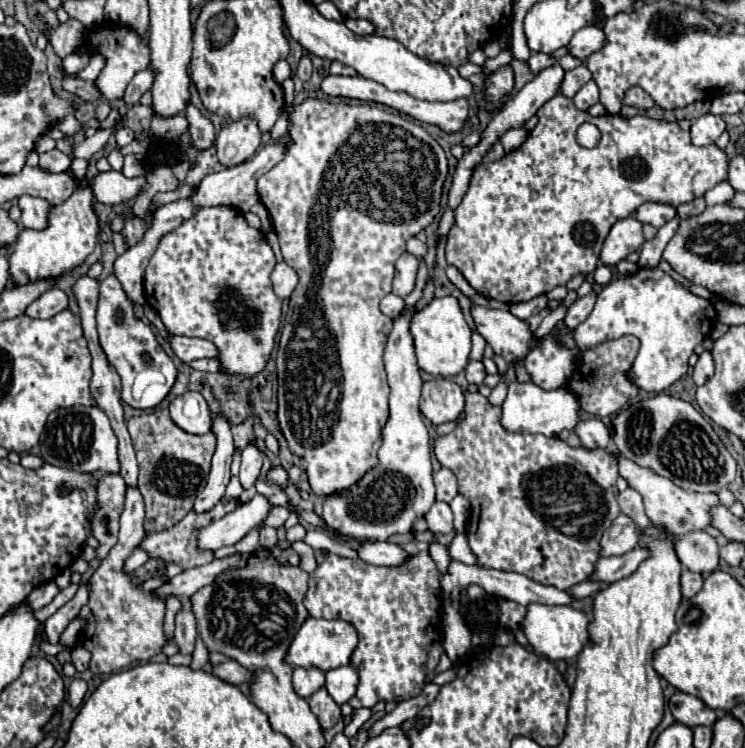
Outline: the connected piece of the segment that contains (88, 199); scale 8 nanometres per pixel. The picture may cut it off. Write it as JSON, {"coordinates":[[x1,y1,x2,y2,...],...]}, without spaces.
{"coordinates":[[75,158,70,166,72,175,81,181,81,187,75,189,71,197,51,207,49,211,49,225,45,229,23,229,11,249,11,275,15,283,35,281,41,277,61,277,81,265,85,257,95,249,97,245,97,233,99,233,99,219,97,211,93,207,93,194,87,181,89,161]]}

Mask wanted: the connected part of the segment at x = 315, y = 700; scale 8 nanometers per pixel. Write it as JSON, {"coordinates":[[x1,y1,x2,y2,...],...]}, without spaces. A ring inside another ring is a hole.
{"coordinates":[[319,689,309,697,309,707,315,713,321,729,331,729,339,719,341,719,341,709,339,705,331,699,327,689]]}

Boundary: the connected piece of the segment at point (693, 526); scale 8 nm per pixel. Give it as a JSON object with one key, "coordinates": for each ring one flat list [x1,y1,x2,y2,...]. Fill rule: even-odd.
{"coordinates":[[611,449,611,453,613,453,615,463,619,467,619,475,629,483,629,487,633,487,635,491,641,493,645,513,653,523,663,523,663,527,667,527,667,531,671,531,673,535,685,535,685,533,705,529,711,525,711,521,713,521,711,509,719,505,717,493,693,493,693,491,681,489,671,479,661,477,659,473,651,471,649,467,637,465,635,461,621,455,617,449]]}

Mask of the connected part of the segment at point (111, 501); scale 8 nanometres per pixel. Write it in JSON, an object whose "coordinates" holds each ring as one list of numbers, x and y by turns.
{"coordinates":[[119,473,97,475,97,509,89,519,89,525,91,535,99,541,99,547,95,549,99,559,105,559,109,549,117,543,125,487,127,485]]}

